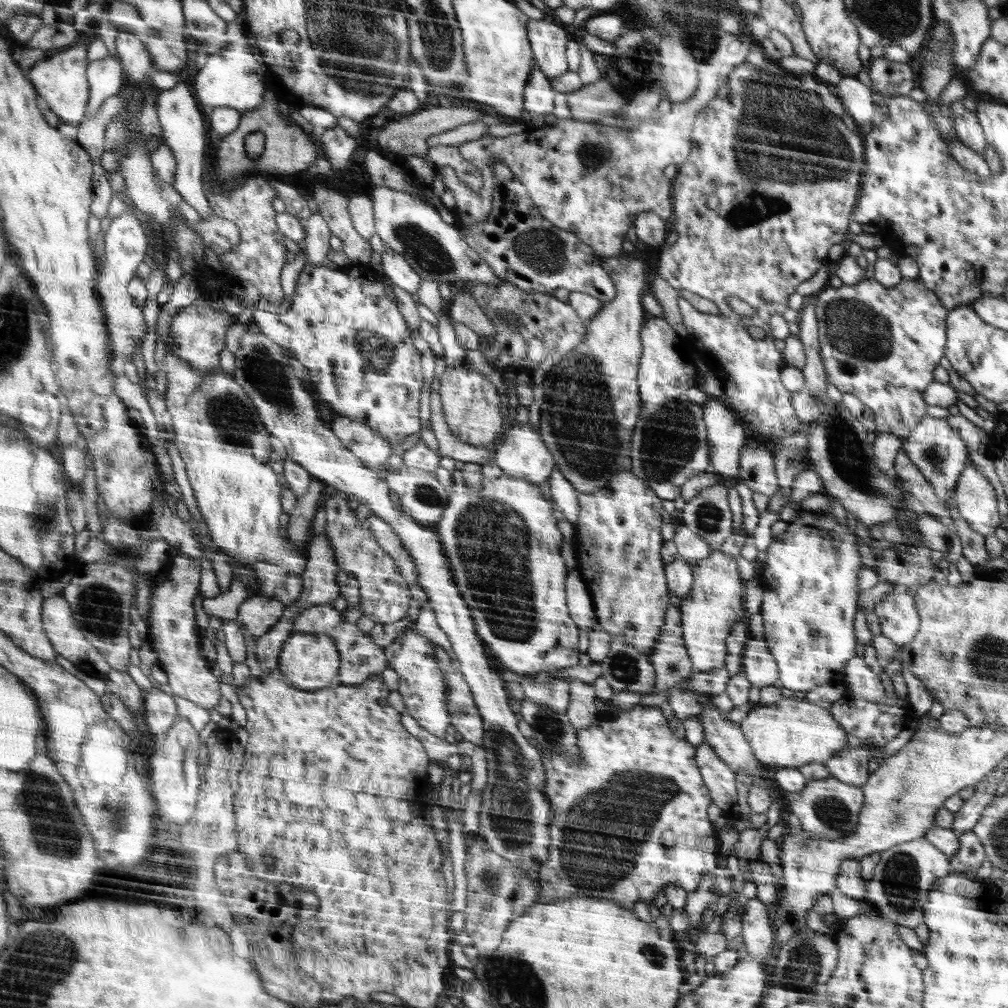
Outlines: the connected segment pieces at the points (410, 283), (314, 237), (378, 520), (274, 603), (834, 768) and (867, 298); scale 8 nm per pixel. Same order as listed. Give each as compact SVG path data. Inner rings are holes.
M387 247L385 250L381 256L383 274L391 280L395 288L399 287L406 292L416 293L423 280L400 253Z
M318 211L313 212L306 222L306 236L302 241L303 250L306 253L306 263L317 265L327 262L327 254L330 250L328 240L331 232L324 218Z
M374 514L366 518L366 522L375 534L380 546L391 553L396 565L400 566L403 576L409 581L418 581L416 564L414 564L414 560L412 560L402 539L397 535L395 528L390 526L386 519Z
M260 594L248 597L238 610L238 620L253 638L266 635L282 619L286 610L282 601Z
M853 743L843 748L839 754L824 762L832 776L846 784L862 787L870 776L868 762L872 757L870 750Z
M866 277L856 284L843 284L839 288L826 285L813 298L819 326L819 349L827 380L842 394L848 392L860 398L866 409L874 412L878 432L895 434L903 442L927 414L924 394L927 387L935 382L934 370L938 368L940 358L945 356L950 310L919 278L902 278L896 286L888 287Z

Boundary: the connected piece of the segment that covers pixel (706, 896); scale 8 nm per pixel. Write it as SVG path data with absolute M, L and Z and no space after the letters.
M717 864L699 880L694 892L687 892L686 904L683 907L689 920L689 928L703 928L702 912L726 896L732 889L732 873L727 865Z

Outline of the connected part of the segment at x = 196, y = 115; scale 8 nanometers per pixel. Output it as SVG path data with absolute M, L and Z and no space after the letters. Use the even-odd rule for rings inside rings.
M179 76L178 85L172 90L161 92L158 98L159 118L163 127L166 143L177 157L179 167L175 174L175 187L197 212L208 219L213 214L213 208L205 189L205 171L208 166L206 146L208 146L208 128L204 120L203 110L198 106L198 100L188 86L186 80Z

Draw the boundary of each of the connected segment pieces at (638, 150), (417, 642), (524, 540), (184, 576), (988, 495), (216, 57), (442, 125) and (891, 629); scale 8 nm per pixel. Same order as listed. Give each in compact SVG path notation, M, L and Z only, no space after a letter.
M741 26L740 35L732 35L720 30L717 34L717 40L715 51L704 60L699 59L698 90L694 92L694 96L686 102L672 104L671 112L662 116L658 121L649 119L640 127L630 131L622 131L622 129L612 127L607 119L588 122L567 118L552 127L531 127L531 129L521 133L504 137L486 134L479 140L460 144L458 147L460 156L474 165L476 170L480 169L483 183L480 190L472 190L459 180L454 169L450 166L438 168L445 188L452 192L456 201L455 210L458 222L466 228L468 225L474 225L474 223L484 223L484 220L488 218L490 196L492 196L492 180L495 182L496 178L490 161L496 159L496 161L508 165L516 180L520 180L528 188L528 192L532 192L532 200L536 200L536 204L540 204L544 216L548 216L548 220L552 220L552 224L567 232L574 233L580 240L591 245L602 258L624 254L622 242L624 242L626 233L637 214L652 212L666 222L668 222L668 216L672 216L673 192L670 188L670 179L664 178L662 170L670 164L682 165L682 162L685 162L687 157L691 155L692 128L694 128L696 116L716 98L716 92L727 81L732 69L745 62L746 56L750 54L750 48L756 44L749 35L747 26Z
M415 629L396 636L387 646L387 657L399 676L398 693L405 704L405 712L430 734L444 739L447 728L451 728L451 713L447 709L447 682L436 658L436 645L432 640L418 634Z
M455 471L453 472L452 496L448 499L447 508L443 512L443 518L439 520L434 531L438 533L442 540L443 552L446 552L448 561L452 564L452 573L455 574L456 586L459 586L460 593L464 601L467 602L468 608L471 609L471 615L475 618L476 629L480 638L482 638L486 649L497 657L503 668L508 668L518 674L532 675L542 670L558 670L558 668L568 668L568 666L578 665L580 650L578 650L578 628L574 621L568 616L566 608L566 592L564 584L566 580L566 566L564 558L560 554L560 544L562 544L562 534L558 530L558 522L554 518L553 502L548 502L540 490L536 488L529 480L520 477L510 476L504 472L496 479L483 477L482 490L475 491L469 489L464 482L463 476Z
M190 554L179 556L175 576L151 588L152 620L147 621L150 633L148 641L158 653L158 662L166 670L169 690L174 695L194 701L196 704L214 710L222 700L222 681L212 672L212 662L202 654L203 631L198 627L196 598L201 594L202 564Z
M969 460L957 480L954 499L958 516L964 518L978 534L986 537L998 528L1001 520L996 508L996 492Z
M247 39L228 45L222 52L211 54L207 65L199 71L195 89L200 103L205 110L216 110L219 107L236 108L240 112L260 109L264 104L266 85L262 65L255 59Z
M430 106L419 109L417 112L404 118L382 120L381 131L378 134L379 149L392 151L401 158L417 156L418 158L424 159L429 150L427 140L430 136L442 134L442 132L468 123L476 123L480 118L481 111L484 112L484 109L476 110L476 108L457 108L456 106L450 106L450 108Z
M890 591L876 603L873 612L880 620L882 635L898 646L911 643L919 633L922 621L911 594Z

